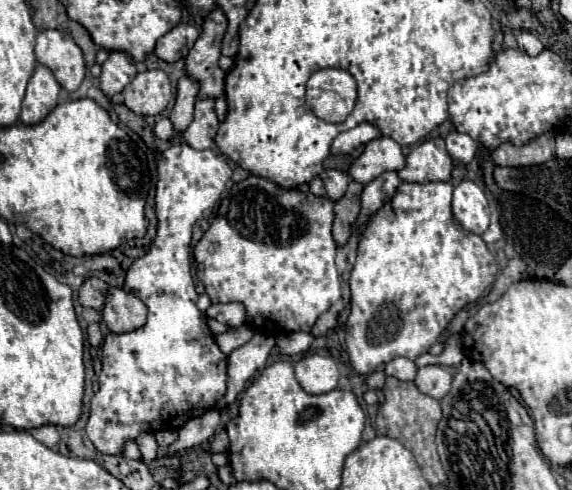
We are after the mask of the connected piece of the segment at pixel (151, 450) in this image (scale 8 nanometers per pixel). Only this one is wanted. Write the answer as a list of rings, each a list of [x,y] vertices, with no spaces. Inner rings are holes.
[[[149,431],[141,433],[136,440],[136,444],[141,452],[143,463],[148,465],[156,459],[158,443],[155,438],[155,433],[149,433]]]

